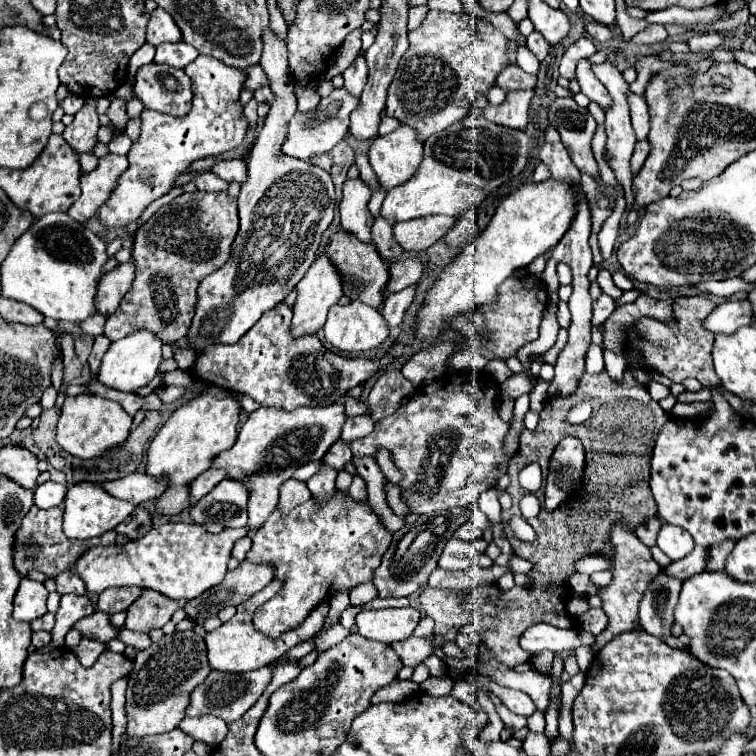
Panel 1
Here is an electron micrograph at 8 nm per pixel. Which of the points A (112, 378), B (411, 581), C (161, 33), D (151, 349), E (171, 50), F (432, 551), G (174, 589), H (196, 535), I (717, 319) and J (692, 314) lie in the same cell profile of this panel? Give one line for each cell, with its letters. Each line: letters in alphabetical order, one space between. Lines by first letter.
A D
B F
C
E
G H
I
J

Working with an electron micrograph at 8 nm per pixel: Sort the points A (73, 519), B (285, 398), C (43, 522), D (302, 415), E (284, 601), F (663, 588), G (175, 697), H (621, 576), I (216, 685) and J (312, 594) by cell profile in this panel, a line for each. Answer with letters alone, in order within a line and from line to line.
A
B
C
D
E J
F
G
H
I

